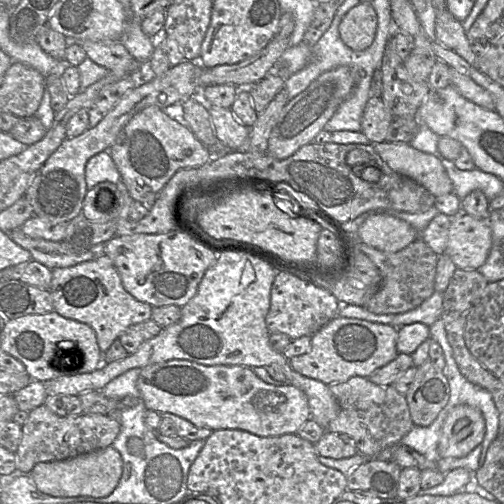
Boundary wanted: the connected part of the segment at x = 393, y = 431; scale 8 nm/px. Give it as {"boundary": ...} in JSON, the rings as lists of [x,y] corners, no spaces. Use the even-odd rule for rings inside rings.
{"boundary":[[[351,377],[345,382],[328,385],[337,403],[339,413],[327,426],[327,431],[336,434],[347,434],[354,442],[357,451],[367,459],[377,459],[377,455],[385,448],[399,444],[400,440],[414,426],[410,416],[405,395],[401,395],[396,389],[390,386],[381,386],[371,382],[366,377]]]}

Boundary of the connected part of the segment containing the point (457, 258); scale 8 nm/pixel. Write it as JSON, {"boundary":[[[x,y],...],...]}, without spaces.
{"boundary":[[[460,212],[452,217],[445,254],[458,269],[478,270],[487,260],[492,231],[486,219]]]}

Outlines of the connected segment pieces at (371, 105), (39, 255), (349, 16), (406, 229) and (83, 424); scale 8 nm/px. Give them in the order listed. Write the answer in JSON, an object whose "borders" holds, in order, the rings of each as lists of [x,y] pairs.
{"borders":[[[[370,97],[363,112],[361,132],[370,143],[385,142],[393,119],[381,97]]],[[[20,229],[10,232],[10,236],[15,243],[30,252],[32,260],[45,265],[50,270],[75,266],[105,255],[105,243],[99,243],[86,251],[75,251],[64,241],[31,238],[23,234]]],[[[360,2],[351,8],[339,24],[343,43],[353,51],[363,51],[371,46],[377,31],[377,15],[370,2]]],[[[375,212],[365,219],[355,236],[372,248],[394,253],[415,241],[417,232],[402,219],[387,213]]],[[[40,405],[29,412],[28,418],[21,426],[22,436],[15,452],[17,472],[29,475],[37,463],[63,461],[110,446],[120,429],[120,423],[108,415],[58,416],[45,405]]]]}

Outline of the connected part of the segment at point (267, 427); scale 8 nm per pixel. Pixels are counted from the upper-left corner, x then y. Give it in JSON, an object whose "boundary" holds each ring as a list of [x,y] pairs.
{"boundary":[[[174,359],[141,368],[137,389],[147,410],[175,414],[190,421],[195,427],[239,429],[261,437],[295,434],[310,417],[308,400],[303,391],[286,383],[279,386],[268,384],[253,372],[240,365],[207,366],[189,360]]]}

